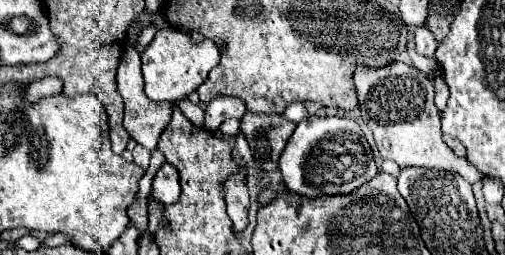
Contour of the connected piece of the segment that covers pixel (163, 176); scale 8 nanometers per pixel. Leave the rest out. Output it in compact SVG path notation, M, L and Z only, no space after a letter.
M163 164L153 178L153 186L151 186L151 198L157 200L163 206L169 206L173 202L177 202L179 198L179 174L171 164Z

